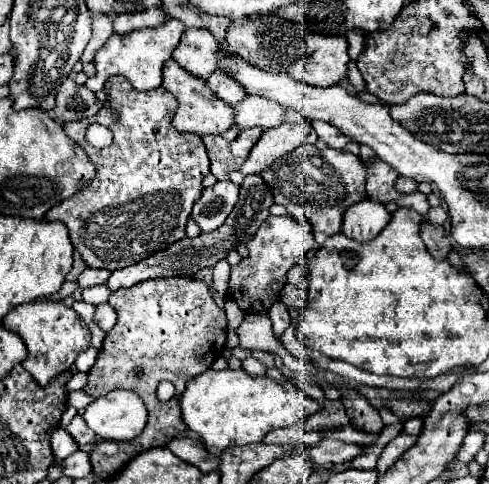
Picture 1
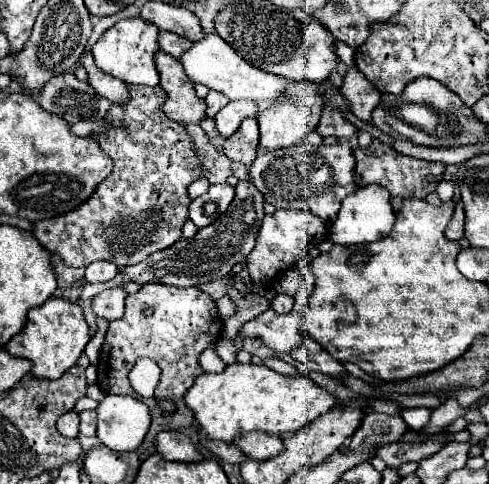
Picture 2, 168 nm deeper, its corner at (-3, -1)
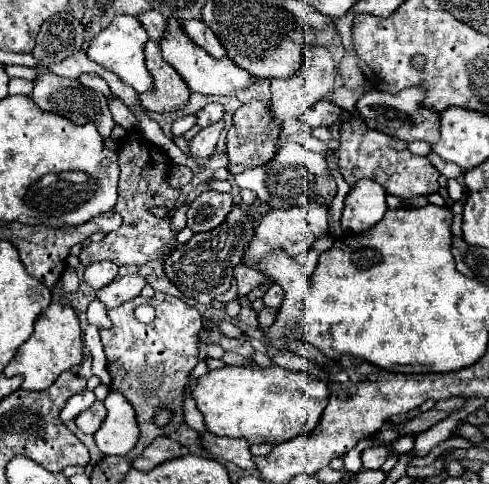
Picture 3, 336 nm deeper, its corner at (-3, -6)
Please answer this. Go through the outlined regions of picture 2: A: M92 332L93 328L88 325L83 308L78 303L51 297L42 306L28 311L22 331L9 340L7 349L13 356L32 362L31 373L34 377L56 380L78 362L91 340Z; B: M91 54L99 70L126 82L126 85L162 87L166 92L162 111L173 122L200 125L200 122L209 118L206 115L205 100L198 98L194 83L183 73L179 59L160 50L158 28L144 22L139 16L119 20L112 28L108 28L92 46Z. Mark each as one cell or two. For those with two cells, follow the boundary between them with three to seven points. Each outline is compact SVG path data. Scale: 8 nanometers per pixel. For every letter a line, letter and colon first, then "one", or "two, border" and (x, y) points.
A: one
B: two, border (160, 50), (154, 56), (159, 84)

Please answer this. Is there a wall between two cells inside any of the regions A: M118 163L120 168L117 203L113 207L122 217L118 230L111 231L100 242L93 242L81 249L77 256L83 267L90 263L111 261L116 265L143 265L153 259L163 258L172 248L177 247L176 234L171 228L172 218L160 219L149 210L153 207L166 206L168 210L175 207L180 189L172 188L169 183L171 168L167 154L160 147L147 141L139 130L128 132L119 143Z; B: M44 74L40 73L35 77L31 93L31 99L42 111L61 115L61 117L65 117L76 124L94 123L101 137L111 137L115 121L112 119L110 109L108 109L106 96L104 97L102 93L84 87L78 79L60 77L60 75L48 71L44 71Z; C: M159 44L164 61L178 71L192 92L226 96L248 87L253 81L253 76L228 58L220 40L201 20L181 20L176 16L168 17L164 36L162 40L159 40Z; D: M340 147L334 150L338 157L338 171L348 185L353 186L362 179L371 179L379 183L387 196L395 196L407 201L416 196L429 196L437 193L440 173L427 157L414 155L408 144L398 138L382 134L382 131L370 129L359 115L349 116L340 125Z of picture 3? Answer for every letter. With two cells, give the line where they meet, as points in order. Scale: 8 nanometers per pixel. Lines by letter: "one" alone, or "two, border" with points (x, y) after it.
A: one
B: one
C: two, border (182, 20), (181, 27), (184, 33), (203, 50), (215, 58), (226, 56)
D: one

